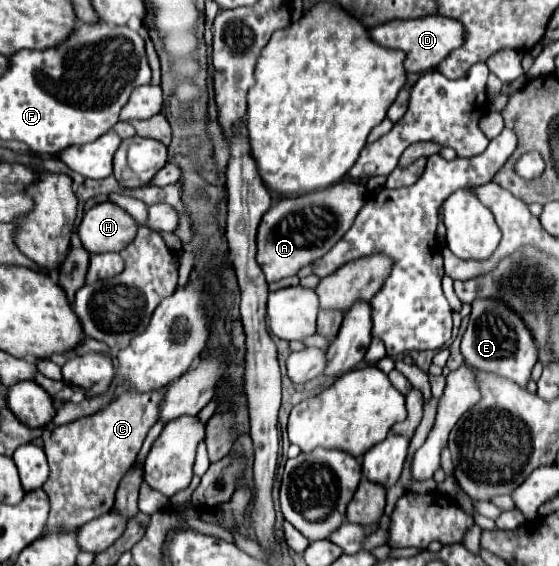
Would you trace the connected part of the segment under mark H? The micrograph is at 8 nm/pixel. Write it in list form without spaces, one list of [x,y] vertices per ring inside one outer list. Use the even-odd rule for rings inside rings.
[[[115,203],[91,207],[79,225],[79,237],[89,253],[123,251],[135,237],[137,221]]]

